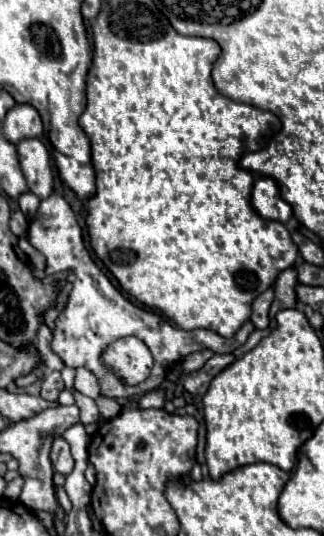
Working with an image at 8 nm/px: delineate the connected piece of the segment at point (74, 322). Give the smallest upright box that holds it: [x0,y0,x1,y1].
[27,194,255,400]

